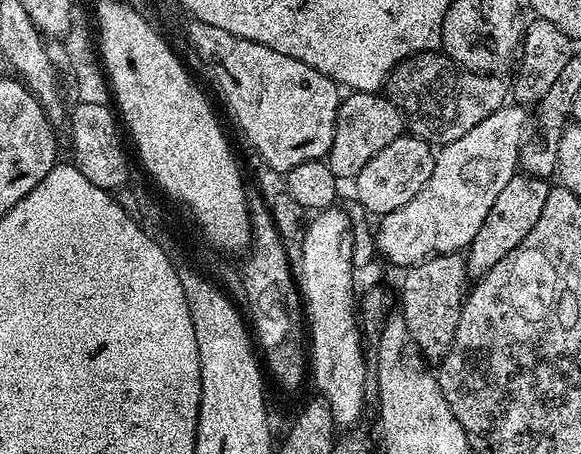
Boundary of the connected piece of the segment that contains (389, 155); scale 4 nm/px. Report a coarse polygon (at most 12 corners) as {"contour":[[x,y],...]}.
{"contour":[[402,135],[355,179],[384,215],[411,203],[437,166],[434,146]]}

